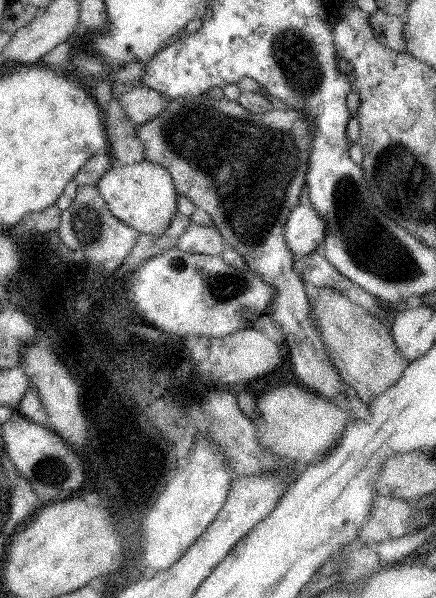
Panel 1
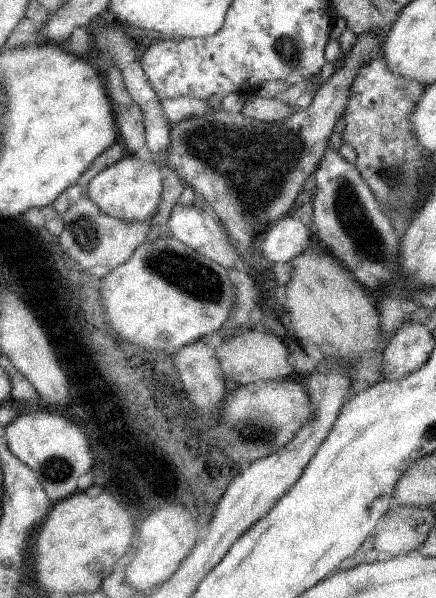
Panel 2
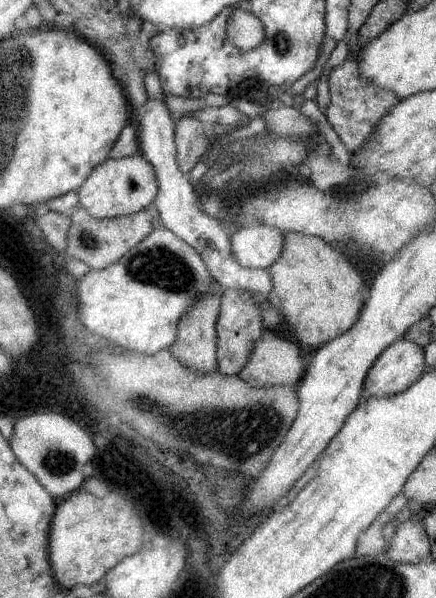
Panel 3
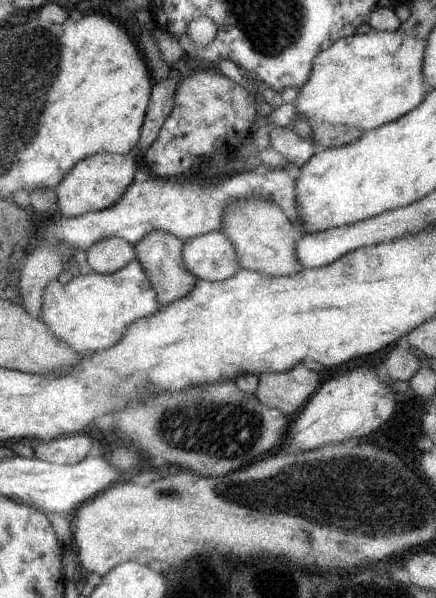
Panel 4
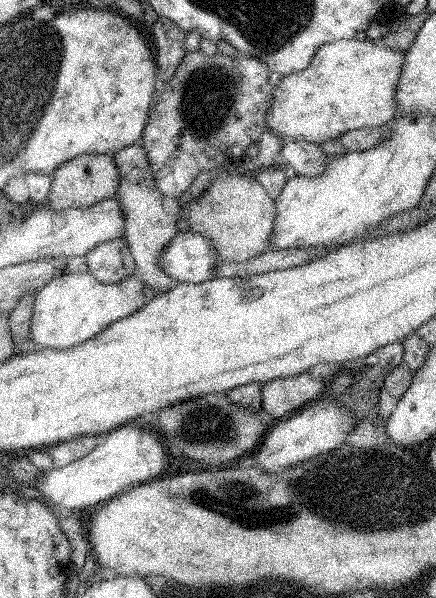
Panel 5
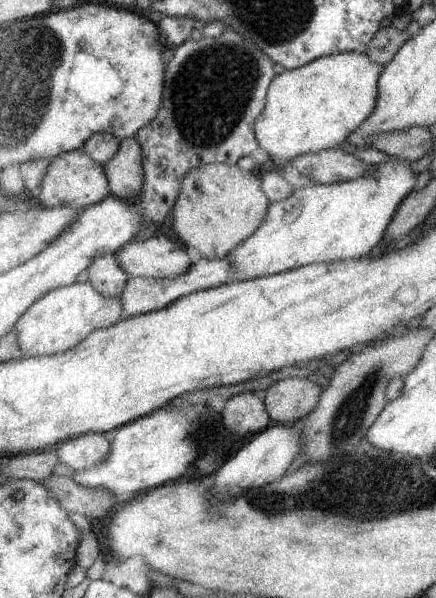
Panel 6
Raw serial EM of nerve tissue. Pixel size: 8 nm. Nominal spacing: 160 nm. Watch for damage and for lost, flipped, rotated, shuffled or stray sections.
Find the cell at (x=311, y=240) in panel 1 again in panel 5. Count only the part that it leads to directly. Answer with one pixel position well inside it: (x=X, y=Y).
(x=188, y=257)

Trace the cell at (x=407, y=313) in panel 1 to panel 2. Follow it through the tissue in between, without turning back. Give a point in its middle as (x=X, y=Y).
(x=405, y=352)

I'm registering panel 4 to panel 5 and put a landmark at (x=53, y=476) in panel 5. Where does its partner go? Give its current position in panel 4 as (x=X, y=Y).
(x=53, y=476)

